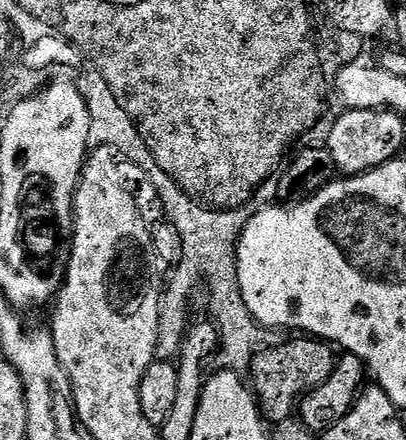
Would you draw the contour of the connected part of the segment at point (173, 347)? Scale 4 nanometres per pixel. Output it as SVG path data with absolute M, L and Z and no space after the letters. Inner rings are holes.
M148 149L141 150L141 158L138 163L143 170L148 172L150 183L154 183L156 194L160 197L162 213L172 220L172 225L184 238L180 245L184 248L184 269L176 274L171 274L166 288L162 294L160 303L160 326L158 327L158 343L156 344L156 355L161 361L172 361L179 358L180 344L184 338L184 331L190 324L188 317L188 296L192 289L204 281L204 289L208 292L208 305L212 308L211 320L216 323L216 330L222 334L222 341L227 345L244 345L248 355L255 355L265 348L266 330L250 315L246 303L240 294L240 285L236 281L236 265L222 265L218 247L230 245L232 239L240 239L245 225L251 219L253 213L242 211L241 213L204 213L204 209L196 209L188 197L180 197L176 193L176 185L172 185L172 179L166 176L158 167L158 163Z

